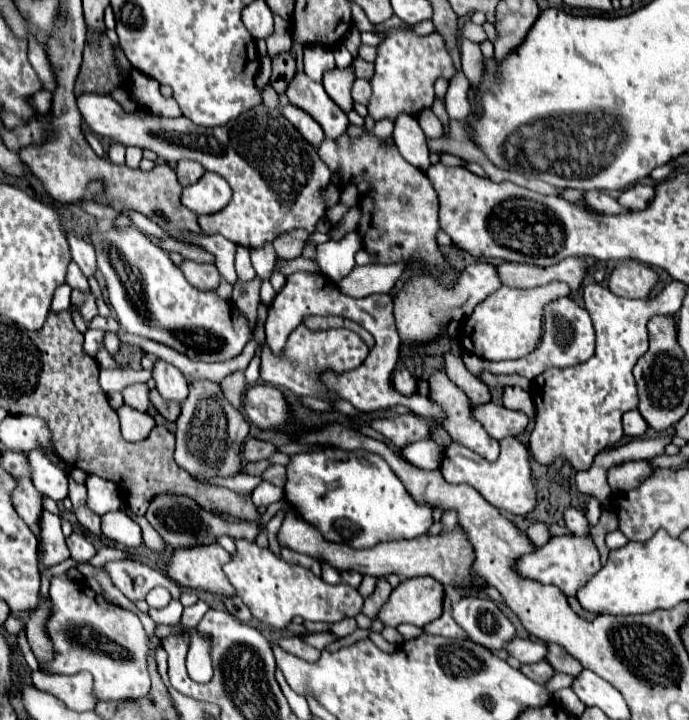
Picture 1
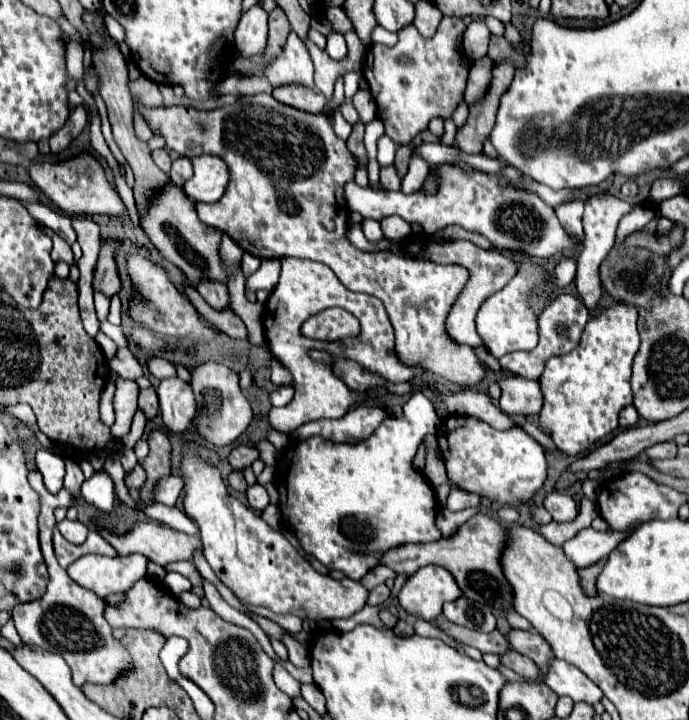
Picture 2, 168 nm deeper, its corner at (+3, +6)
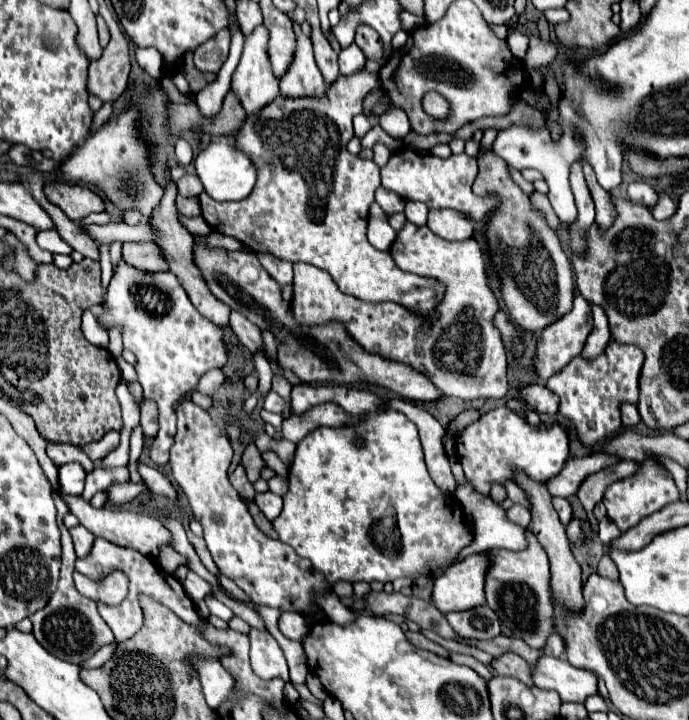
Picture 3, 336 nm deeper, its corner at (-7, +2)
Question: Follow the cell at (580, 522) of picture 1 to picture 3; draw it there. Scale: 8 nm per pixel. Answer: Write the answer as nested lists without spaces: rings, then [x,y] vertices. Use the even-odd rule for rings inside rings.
[[[554,498],[552,504],[554,504],[554,510],[556,510],[558,516],[560,516],[560,522],[566,526],[566,524],[570,522],[570,518],[572,518],[572,508],[570,508],[568,500],[564,500],[564,498]]]

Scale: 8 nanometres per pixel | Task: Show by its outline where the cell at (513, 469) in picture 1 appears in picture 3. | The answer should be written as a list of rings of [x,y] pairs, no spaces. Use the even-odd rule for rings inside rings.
[[[502,406],[486,412],[478,422],[470,424],[456,440],[456,446],[466,478],[478,492],[488,494],[492,482],[504,484],[504,480],[514,480],[514,468],[524,470],[536,482],[546,482],[556,476],[570,456],[568,442],[566,426],[558,422],[542,422],[532,426],[524,416]]]

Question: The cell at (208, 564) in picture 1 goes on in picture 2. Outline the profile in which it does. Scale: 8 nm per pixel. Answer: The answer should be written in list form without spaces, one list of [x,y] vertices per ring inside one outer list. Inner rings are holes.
[[[138,522],[126,536],[116,536],[104,530],[100,530],[100,534],[120,556],[142,554],[160,566],[168,566],[176,560],[192,560],[194,552],[202,550],[198,536],[180,534],[156,522]]]

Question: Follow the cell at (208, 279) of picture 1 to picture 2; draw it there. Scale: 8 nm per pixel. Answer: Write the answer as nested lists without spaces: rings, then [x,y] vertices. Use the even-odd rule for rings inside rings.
[[[204,278],[204,280],[200,280],[200,282],[196,284],[196,288],[198,288],[198,292],[202,294],[202,298],[204,298],[210,306],[214,306],[214,308],[218,308],[218,310],[222,310],[224,306],[230,304],[230,302],[228,302],[226,286],[224,286],[222,282],[218,282],[218,280],[208,280],[208,278]]]

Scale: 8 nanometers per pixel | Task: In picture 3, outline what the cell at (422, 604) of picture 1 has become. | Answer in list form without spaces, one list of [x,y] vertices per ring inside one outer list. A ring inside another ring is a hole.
[[[488,552],[472,554],[450,566],[446,574],[434,580],[434,592],[432,592],[434,606],[442,614],[482,606],[486,602],[484,582],[488,568],[490,568]]]

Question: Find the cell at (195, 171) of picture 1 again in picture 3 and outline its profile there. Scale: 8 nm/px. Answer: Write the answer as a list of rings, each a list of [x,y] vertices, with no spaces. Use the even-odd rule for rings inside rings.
[[[186,174],[182,180],[176,182],[178,186],[178,194],[180,196],[200,196],[202,194],[202,182],[198,180],[196,174]]]

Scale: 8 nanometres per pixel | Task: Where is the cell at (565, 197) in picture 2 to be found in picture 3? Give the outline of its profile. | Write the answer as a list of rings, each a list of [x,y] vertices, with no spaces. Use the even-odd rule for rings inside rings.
[[[408,146],[396,150],[388,164],[382,168],[382,186],[396,192],[404,200],[420,200],[428,208],[450,208],[472,220],[474,224],[480,224],[484,216],[490,212],[490,208],[498,206],[498,200],[494,196],[480,198],[472,194],[472,182],[478,174],[476,158],[470,158],[466,154],[450,156],[450,158],[436,158],[430,154],[420,154]]]

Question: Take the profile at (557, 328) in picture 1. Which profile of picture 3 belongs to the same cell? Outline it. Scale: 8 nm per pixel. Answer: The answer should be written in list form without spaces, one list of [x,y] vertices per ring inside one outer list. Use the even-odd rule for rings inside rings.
[[[576,296],[574,298],[574,308],[566,316],[562,316],[562,320],[558,320],[558,322],[554,322],[548,328],[542,330],[540,342],[536,346],[536,360],[534,360],[538,376],[542,380],[548,380],[556,372],[560,372],[572,358],[576,358],[582,352],[584,342],[586,342],[590,330],[592,330],[592,310],[590,310],[590,304],[582,296]]]

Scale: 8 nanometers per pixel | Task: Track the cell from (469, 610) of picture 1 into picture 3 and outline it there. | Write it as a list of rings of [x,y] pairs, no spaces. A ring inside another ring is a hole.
[[[478,606],[464,612],[450,612],[446,614],[446,620],[462,638],[488,640],[500,634],[500,620],[488,606]]]

